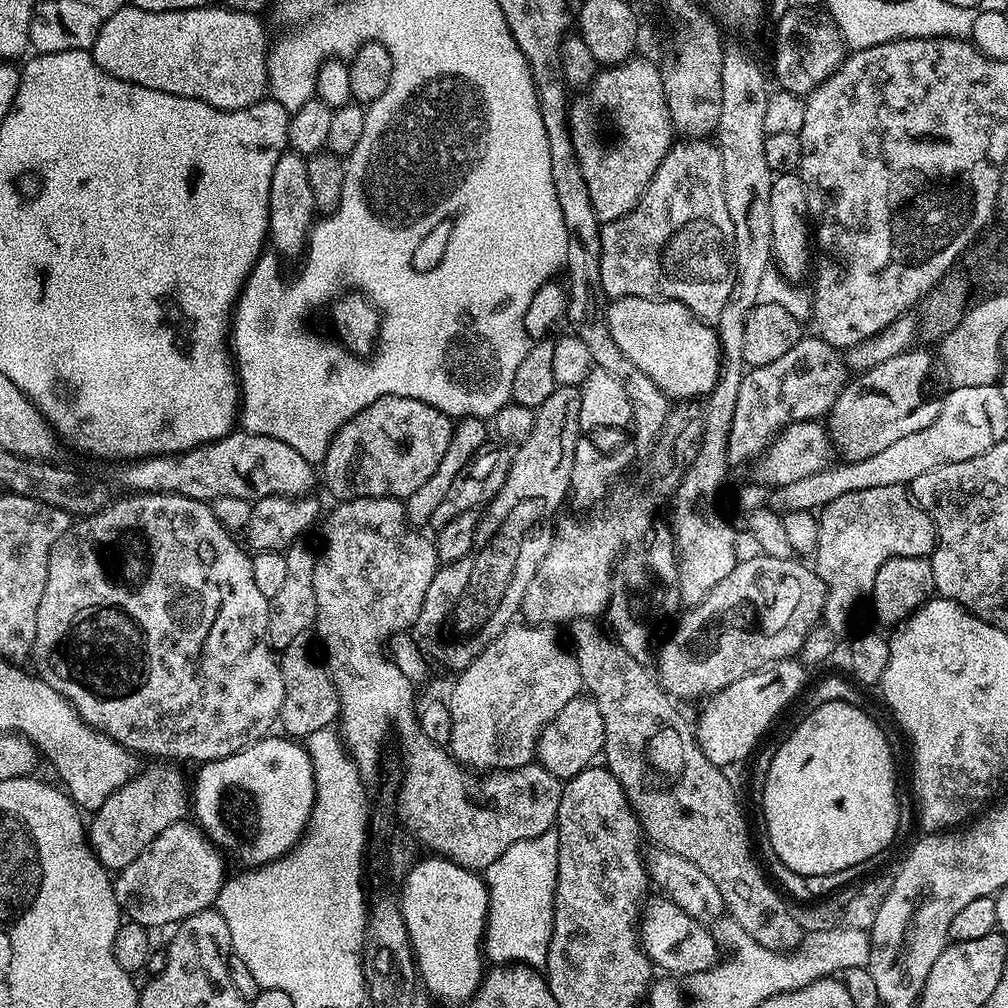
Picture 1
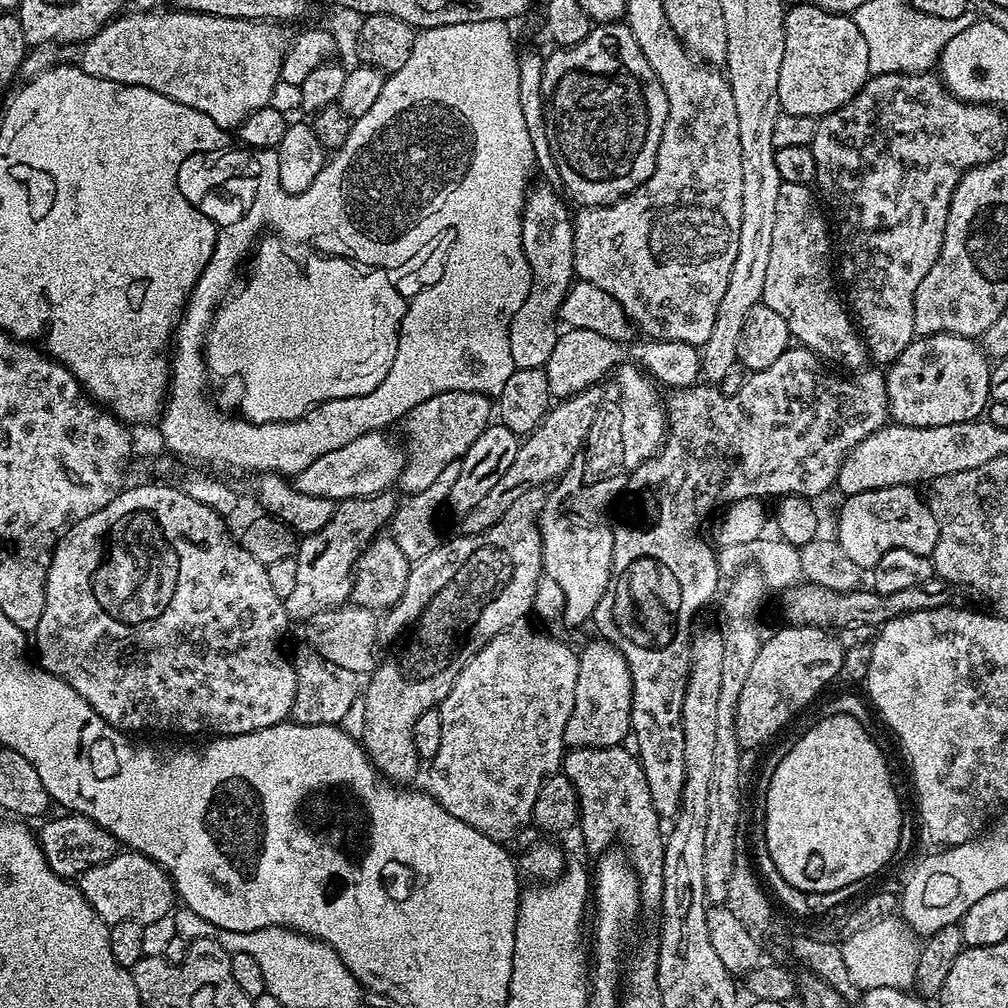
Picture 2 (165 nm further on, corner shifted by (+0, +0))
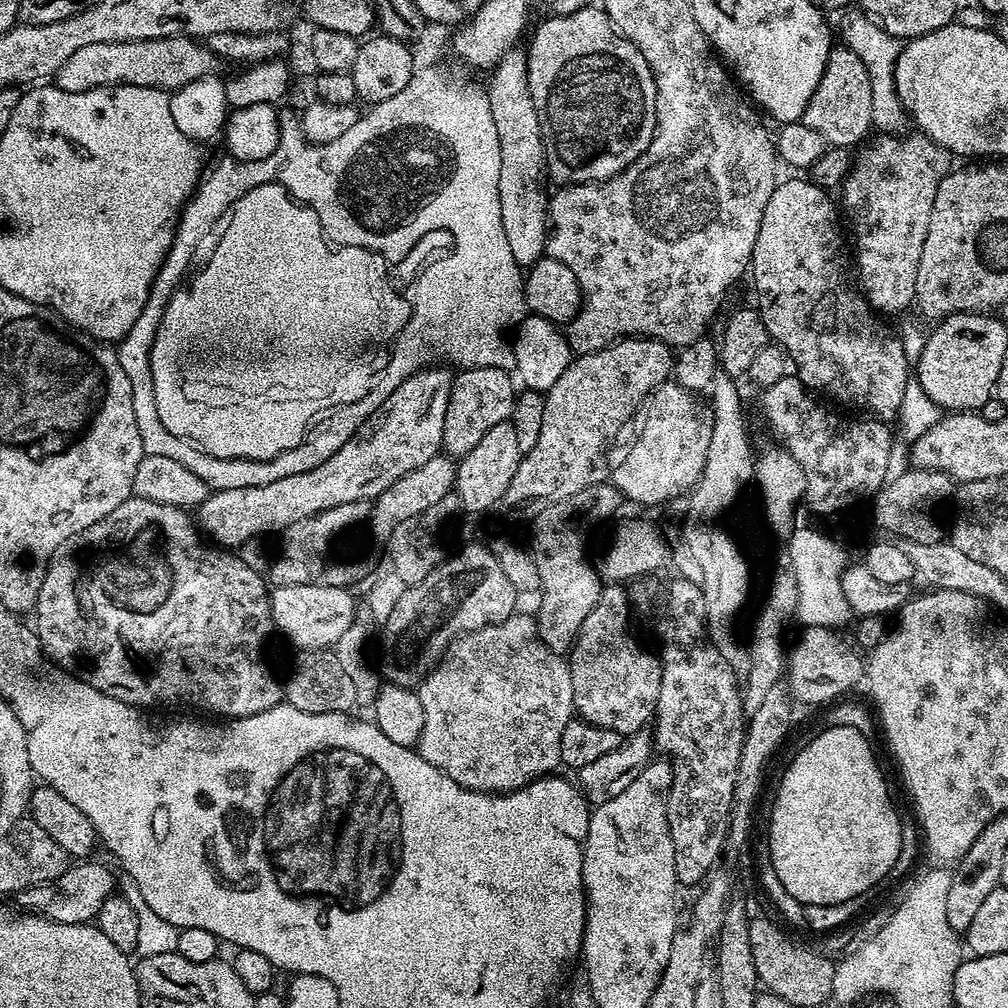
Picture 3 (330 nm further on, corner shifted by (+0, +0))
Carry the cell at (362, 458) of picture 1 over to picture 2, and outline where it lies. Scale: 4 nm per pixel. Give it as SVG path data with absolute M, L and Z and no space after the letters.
M466 390L434 394L411 408L402 420L402 425L408 431L408 444L406 443L404 468L398 481L399 491L411 494L426 490L426 486L433 484L438 474L442 474L442 470L450 466L450 462L463 460L466 450L474 446L478 434L488 428L493 416L494 404L489 397Z

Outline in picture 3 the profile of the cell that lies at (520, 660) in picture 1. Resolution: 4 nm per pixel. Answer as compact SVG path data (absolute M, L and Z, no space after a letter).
M513 614L510 618L503 620L501 624L491 624L485 628L480 628L477 632L470 632L467 636L461 636L448 649L444 659L420 681L418 691L422 702L422 714L424 715L424 725L418 745L420 756L426 758L426 762L430 762L430 766L442 770L442 774L446 774L458 786L468 788L472 792L489 794L513 792L519 788L525 788L527 784L532 784L542 776L555 773L561 767L562 730L566 730L568 723L574 719L570 670L568 669L568 660L561 653L555 652L544 644L543 638L540 637L537 621L531 615L528 617Z

